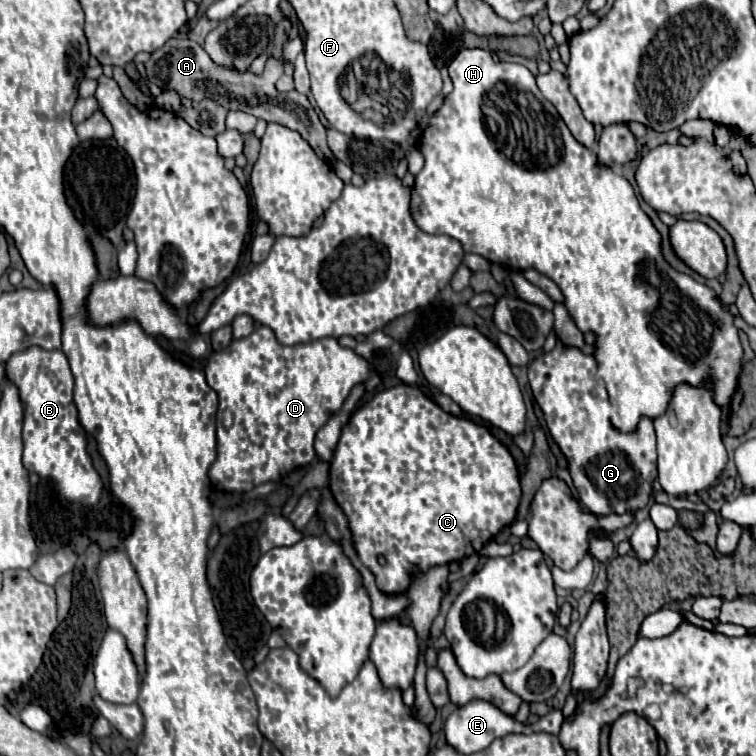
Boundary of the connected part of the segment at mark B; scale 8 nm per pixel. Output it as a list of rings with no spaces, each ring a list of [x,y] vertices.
[[[31,346],[13,354],[5,364],[7,380],[19,390],[25,410],[23,418],[23,466],[29,474],[51,478],[59,496],[69,506],[95,506],[103,492],[103,482],[87,454],[87,434],[73,406],[73,376],[61,350],[41,350]]]

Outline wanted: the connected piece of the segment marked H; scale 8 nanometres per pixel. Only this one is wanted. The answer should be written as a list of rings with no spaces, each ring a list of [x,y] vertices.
[[[479,48],[473,50],[461,50],[457,58],[449,64],[449,76],[453,80],[453,92],[445,98],[445,104],[429,118],[429,126],[425,128],[419,148],[425,156],[425,166],[415,178],[415,190],[413,190],[413,218],[417,226],[429,234],[447,234],[461,242],[465,252],[479,254],[487,258],[489,262],[497,262],[507,266],[513,266],[513,270],[529,270],[535,268],[537,272],[553,278],[557,286],[561,288],[565,296],[565,306],[569,314],[573,316],[577,328],[581,332],[593,332],[595,334],[595,360],[597,370],[601,378],[605,380],[609,402],[611,402],[611,426],[619,432],[637,432],[637,424],[643,416],[655,420],[657,416],[665,414],[673,388],[677,384],[691,384],[697,388],[709,388],[713,392],[713,402],[717,406],[727,406],[731,402],[731,396],[737,388],[741,366],[743,366],[743,346],[739,342],[739,330],[735,328],[733,320],[735,316],[729,310],[723,310],[723,304],[717,296],[717,292],[697,280],[693,280],[687,274],[677,272],[667,264],[661,252],[661,234],[655,230],[651,218],[641,210],[637,196],[633,192],[633,186],[613,172],[611,168],[597,166],[597,158],[591,150],[581,146],[573,134],[569,134],[569,128],[565,122],[561,122],[561,116],[557,110],[553,110],[551,102],[545,102],[545,96],[535,84],[535,76],[521,64],[509,64],[509,62],[493,62],[491,54]]]

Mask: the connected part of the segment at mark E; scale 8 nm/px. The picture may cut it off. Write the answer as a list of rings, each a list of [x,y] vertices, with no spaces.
[[[473,700],[473,702],[457,708],[445,720],[445,738],[447,738],[447,744],[453,746],[461,754],[481,752],[495,738],[501,738],[501,736],[507,736],[507,734],[515,734],[515,732],[527,732],[527,728],[521,722],[517,722],[513,716],[503,714],[501,710],[497,710],[493,704],[489,704],[485,700]]]

